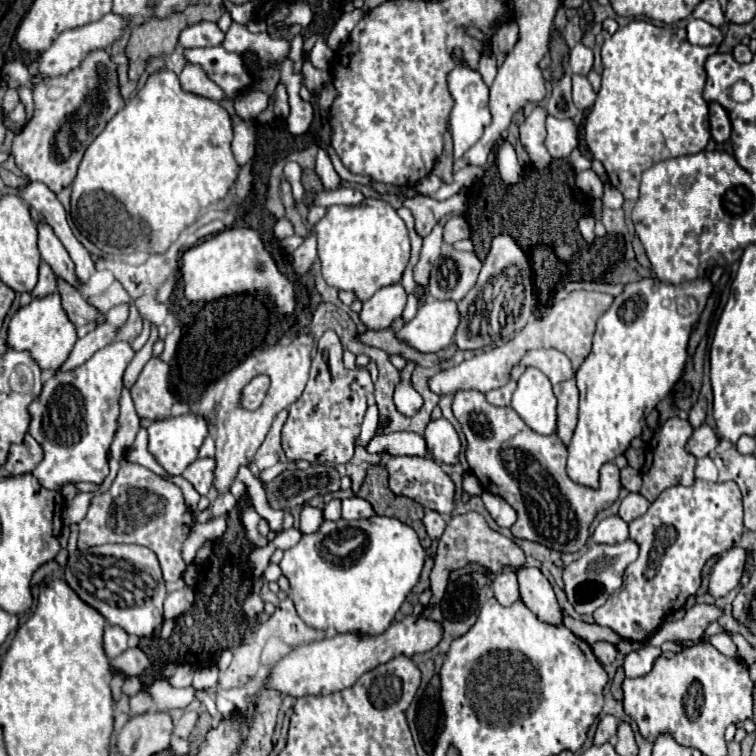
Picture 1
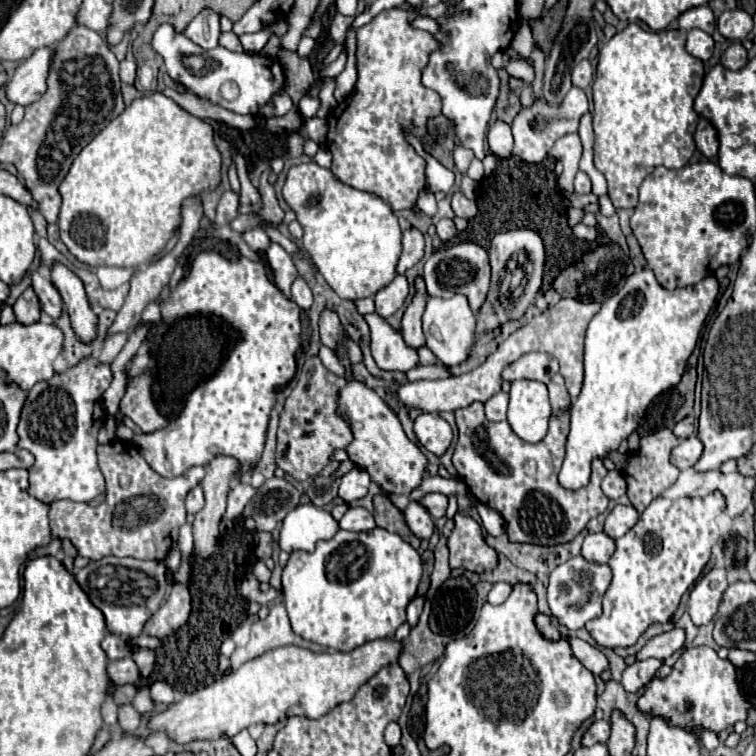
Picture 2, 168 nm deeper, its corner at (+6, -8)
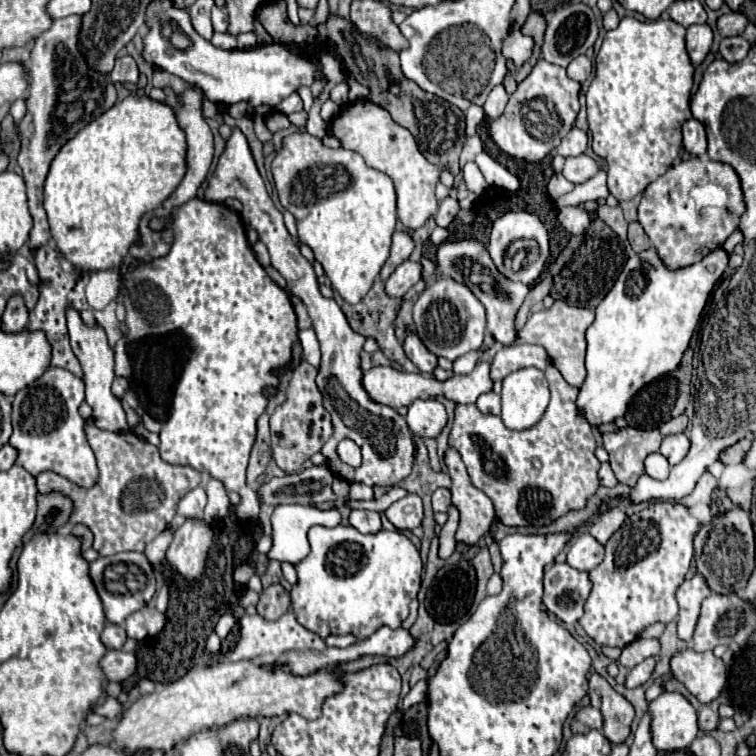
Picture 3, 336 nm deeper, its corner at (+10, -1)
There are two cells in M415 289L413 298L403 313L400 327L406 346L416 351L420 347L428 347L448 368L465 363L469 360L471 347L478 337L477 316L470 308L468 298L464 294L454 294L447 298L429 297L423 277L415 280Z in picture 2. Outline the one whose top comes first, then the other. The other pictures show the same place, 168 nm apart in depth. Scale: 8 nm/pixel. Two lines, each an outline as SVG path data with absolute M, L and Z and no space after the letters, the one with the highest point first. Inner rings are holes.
M423 277L415 280L415 289L413 298L403 313L400 332L406 346L418 351L418 348L425 347L426 344L421 319L429 294L425 290Z
M454 294L447 298L429 297L421 321L426 338L425 347L428 347L440 362L449 368L469 360L471 347L478 337L477 316L464 294Z

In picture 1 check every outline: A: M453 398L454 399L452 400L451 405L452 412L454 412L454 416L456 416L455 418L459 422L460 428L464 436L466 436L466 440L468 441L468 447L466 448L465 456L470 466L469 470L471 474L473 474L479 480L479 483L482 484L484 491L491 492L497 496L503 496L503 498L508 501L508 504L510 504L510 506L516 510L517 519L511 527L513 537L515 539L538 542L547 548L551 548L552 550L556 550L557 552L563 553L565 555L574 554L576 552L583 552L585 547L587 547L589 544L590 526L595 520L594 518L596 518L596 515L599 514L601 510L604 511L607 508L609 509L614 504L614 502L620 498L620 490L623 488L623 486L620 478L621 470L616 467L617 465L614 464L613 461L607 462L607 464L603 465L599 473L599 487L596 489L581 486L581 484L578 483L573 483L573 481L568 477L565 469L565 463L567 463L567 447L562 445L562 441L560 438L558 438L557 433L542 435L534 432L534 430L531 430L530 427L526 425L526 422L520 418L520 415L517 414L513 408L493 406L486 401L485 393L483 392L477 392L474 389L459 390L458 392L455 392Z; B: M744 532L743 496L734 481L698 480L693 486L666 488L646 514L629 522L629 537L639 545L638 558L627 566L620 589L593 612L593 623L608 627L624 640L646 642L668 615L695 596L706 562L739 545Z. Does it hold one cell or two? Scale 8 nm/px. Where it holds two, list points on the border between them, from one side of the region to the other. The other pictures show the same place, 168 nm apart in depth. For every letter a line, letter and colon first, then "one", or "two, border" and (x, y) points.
A: one
B: one

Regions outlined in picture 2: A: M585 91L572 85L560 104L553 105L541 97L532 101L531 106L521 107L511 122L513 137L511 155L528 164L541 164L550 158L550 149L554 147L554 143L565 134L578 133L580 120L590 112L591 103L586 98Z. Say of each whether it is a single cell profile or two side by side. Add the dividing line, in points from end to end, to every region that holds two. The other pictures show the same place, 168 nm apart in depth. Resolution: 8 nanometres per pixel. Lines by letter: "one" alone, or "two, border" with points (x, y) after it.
A: one

